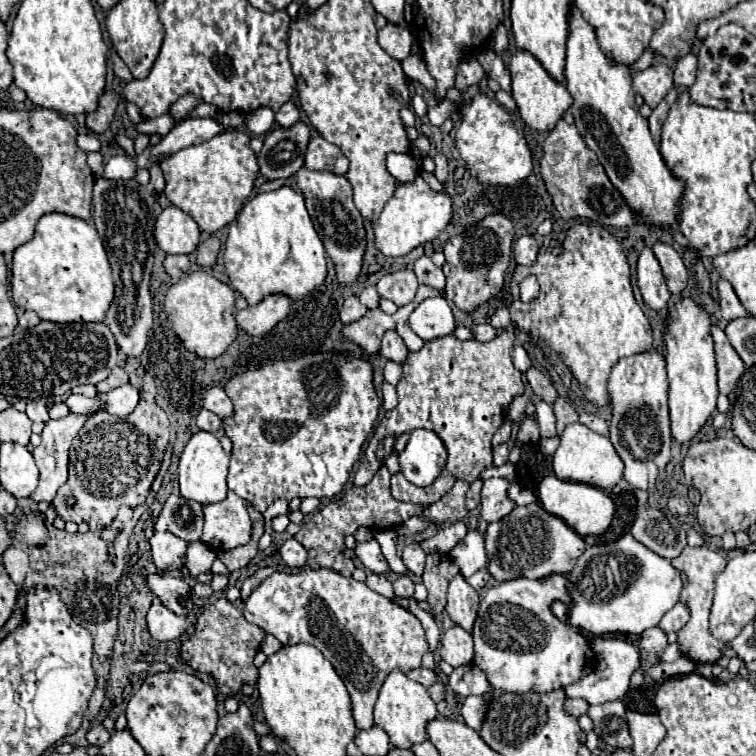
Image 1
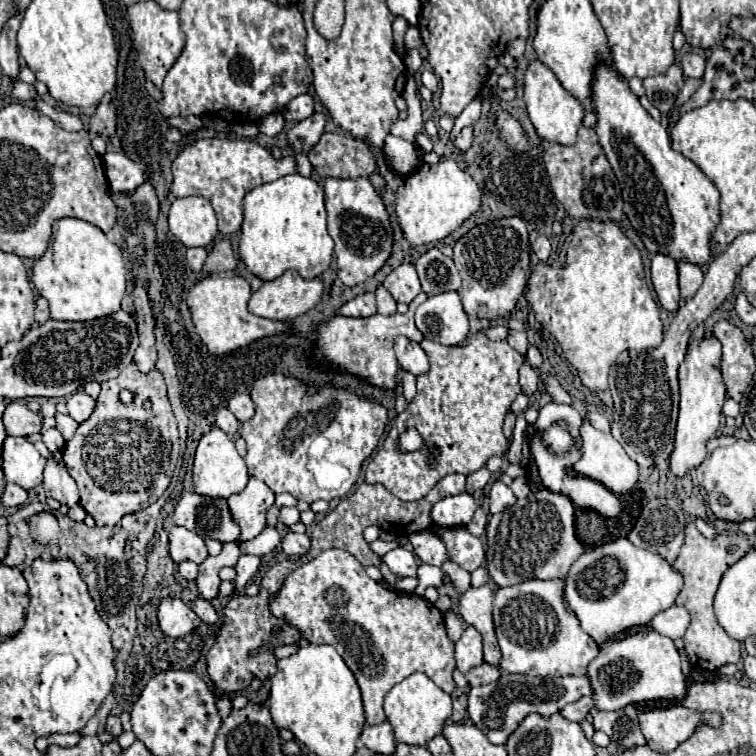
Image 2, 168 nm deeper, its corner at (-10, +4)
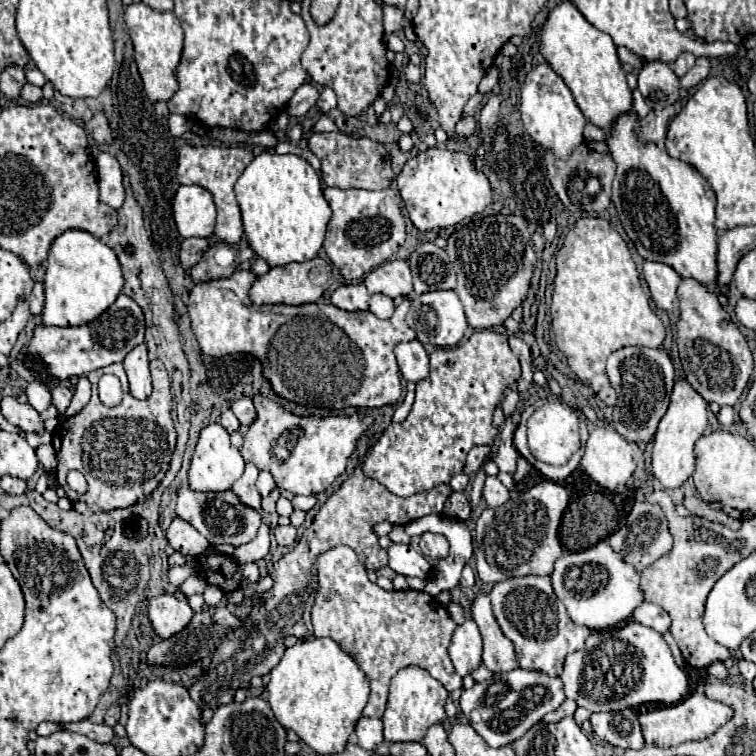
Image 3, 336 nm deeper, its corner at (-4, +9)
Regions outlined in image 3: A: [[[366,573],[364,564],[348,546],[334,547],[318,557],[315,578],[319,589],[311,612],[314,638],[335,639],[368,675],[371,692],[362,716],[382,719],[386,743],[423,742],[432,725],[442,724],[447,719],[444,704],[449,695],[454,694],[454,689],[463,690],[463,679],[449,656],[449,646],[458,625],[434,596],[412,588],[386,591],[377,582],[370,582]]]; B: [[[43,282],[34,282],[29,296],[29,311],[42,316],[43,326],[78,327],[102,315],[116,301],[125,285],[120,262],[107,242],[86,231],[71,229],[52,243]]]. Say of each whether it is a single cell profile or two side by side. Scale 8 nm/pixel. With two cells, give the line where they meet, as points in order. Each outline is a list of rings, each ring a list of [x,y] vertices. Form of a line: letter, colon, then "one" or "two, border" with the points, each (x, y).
A: two, border (450, 694), (425, 668), (415, 664), (407, 664), (390, 680), (385, 709), (381, 718)
B: two, border (43, 282), (44, 302), (41, 314)

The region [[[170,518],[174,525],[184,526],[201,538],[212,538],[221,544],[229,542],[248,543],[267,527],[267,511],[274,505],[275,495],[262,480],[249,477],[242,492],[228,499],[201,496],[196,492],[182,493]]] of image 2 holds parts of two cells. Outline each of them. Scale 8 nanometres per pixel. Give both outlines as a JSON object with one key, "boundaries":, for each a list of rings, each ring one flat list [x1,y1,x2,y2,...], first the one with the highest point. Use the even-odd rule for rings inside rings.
{"boundaries":[[[249,477,242,492,227,499,233,523,240,527,237,543,248,543,267,527,267,511,274,505,275,495,262,480]],[[182,493,170,518,174,525,184,526,201,538,212,538,221,544,237,542,240,527,233,523,227,499]]]}

